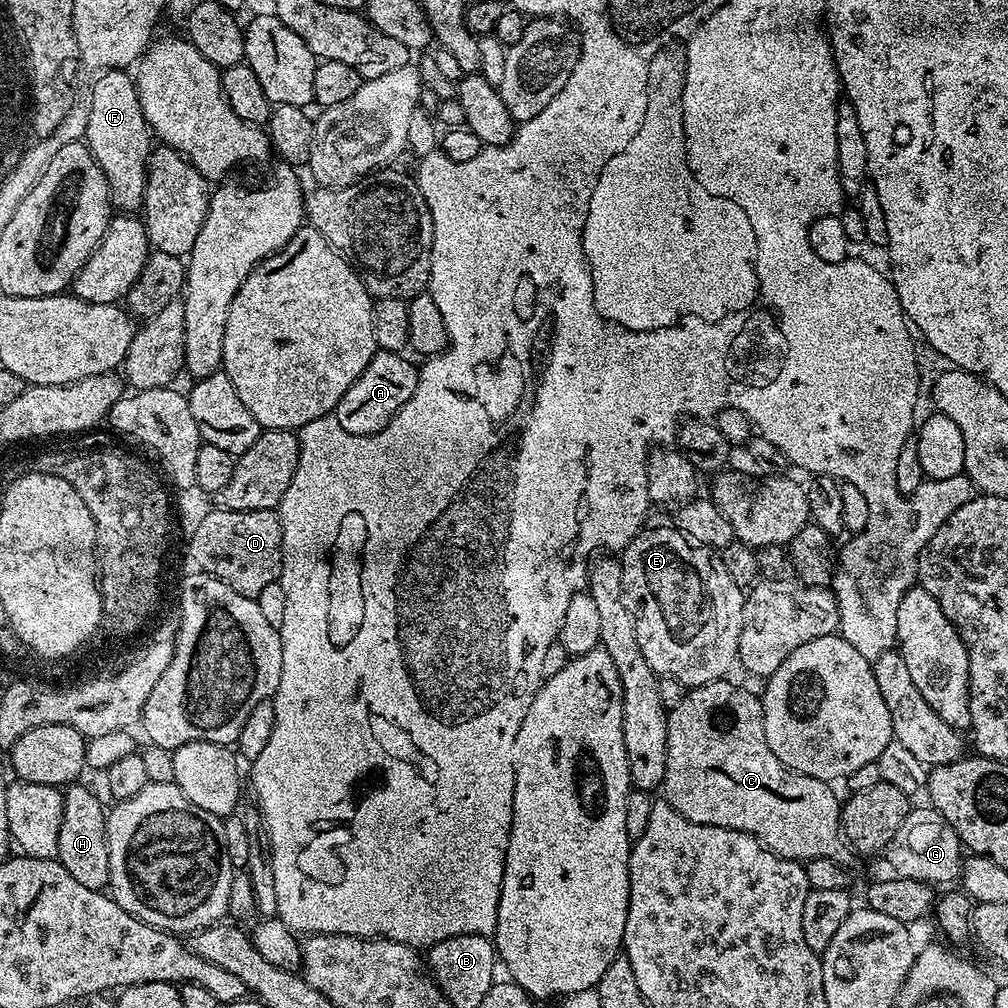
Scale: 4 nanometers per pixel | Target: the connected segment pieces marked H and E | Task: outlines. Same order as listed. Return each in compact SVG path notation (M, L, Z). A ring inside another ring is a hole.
M73 782L63 789L64 813L62 814L62 830L58 830L58 850L55 859L59 860L66 870L70 870L73 878L82 882L82 886L90 886L90 890L108 888L110 878L110 858L108 857L108 822L106 808L100 805L100 800L84 785L84 782Z
M645 527L634 537L630 543L622 550L619 557L620 569L622 570L622 582L620 583L620 595L624 597L624 611L630 614L634 622L634 634L638 638L638 646L642 650L642 658L650 662L650 666L655 670L657 677L669 676L678 678L688 688L697 688L703 684L709 684L715 680L723 680L729 675L728 671L737 663L738 657L738 634L742 634L742 608L745 593L726 574L726 566L723 559L713 549L703 548L701 544L695 544L687 536L683 536L675 527L672 528L651 528Z

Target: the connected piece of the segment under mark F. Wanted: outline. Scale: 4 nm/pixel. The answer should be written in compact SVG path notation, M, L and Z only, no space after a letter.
M105 70L95 80L92 96L87 97L90 122L86 122L84 140L106 174L113 205L121 213L132 214L144 203L148 153L154 140L138 102L135 79L124 70Z

